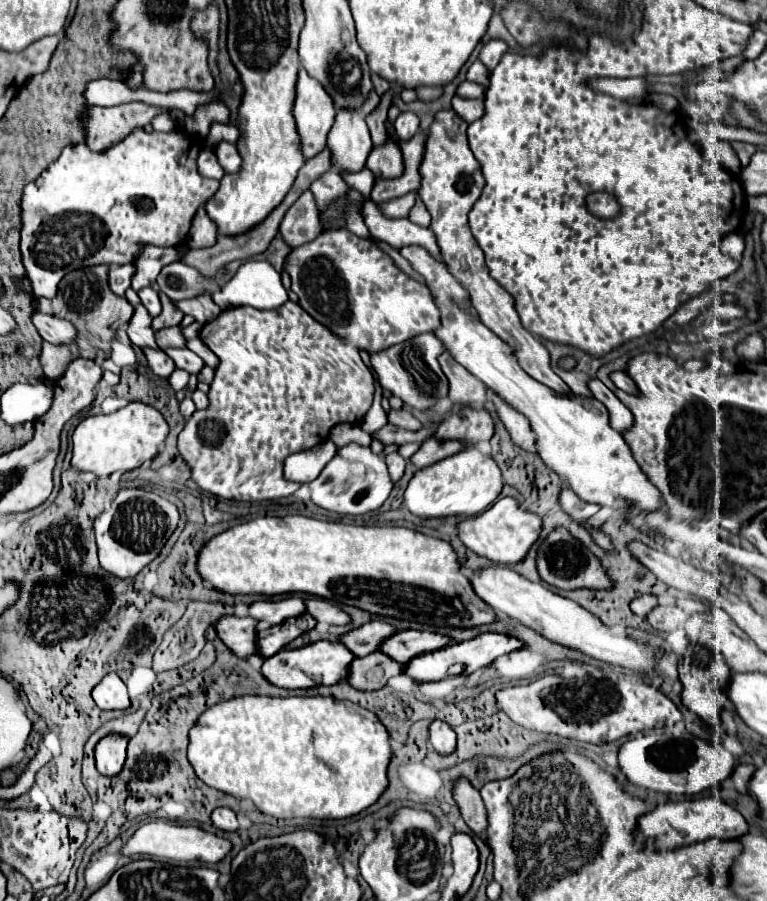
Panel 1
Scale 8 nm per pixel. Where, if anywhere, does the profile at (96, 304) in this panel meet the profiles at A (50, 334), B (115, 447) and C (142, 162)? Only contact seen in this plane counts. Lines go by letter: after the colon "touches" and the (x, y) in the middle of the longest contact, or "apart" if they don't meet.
A: touches (64, 320)
B: apart
C: touches (69, 272)

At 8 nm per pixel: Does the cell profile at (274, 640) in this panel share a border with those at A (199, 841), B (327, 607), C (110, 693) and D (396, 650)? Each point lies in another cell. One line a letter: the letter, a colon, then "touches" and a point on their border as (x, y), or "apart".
A: apart
B: touches (311, 615)
C: apart
D: apart

